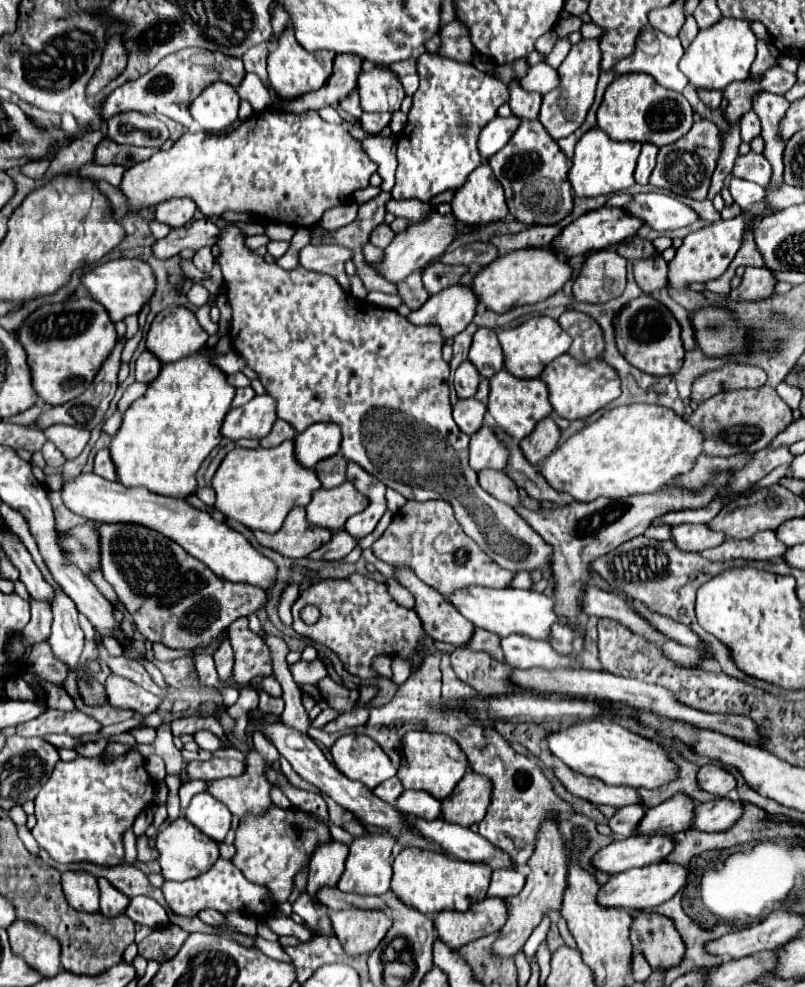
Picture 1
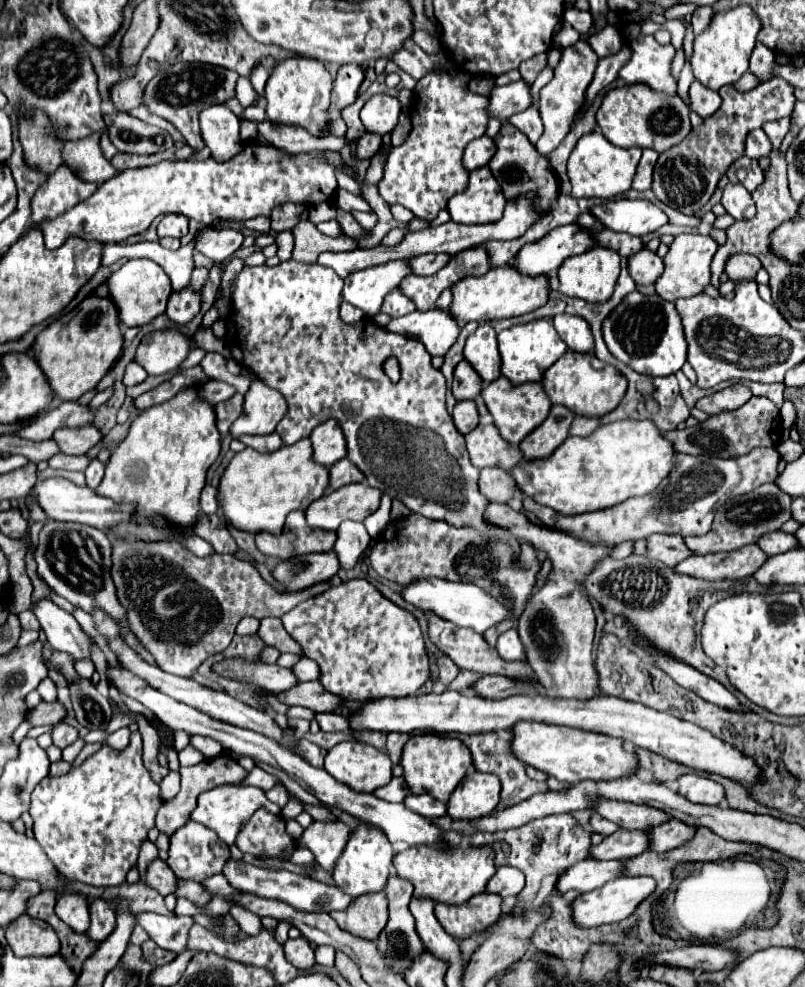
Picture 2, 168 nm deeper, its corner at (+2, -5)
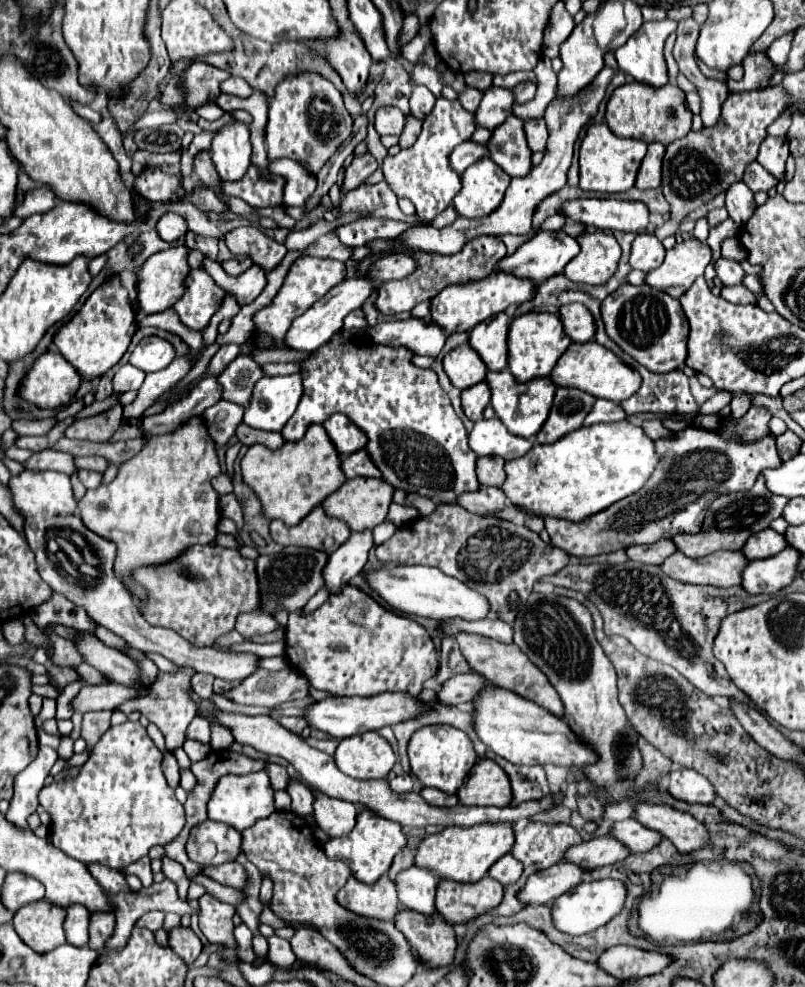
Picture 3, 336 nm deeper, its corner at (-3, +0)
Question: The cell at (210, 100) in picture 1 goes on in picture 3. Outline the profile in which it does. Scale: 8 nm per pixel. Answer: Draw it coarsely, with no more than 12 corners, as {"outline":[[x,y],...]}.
{"outline":[[223,124],[211,144],[221,180],[239,180],[251,164],[251,130]]}

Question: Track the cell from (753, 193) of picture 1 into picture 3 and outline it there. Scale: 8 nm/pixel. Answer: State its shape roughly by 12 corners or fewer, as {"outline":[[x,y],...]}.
{"outline":[[745,182],[729,186],[725,208],[739,226],[755,210]]}

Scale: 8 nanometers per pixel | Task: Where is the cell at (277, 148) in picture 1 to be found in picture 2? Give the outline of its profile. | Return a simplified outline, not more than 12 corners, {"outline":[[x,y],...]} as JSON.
{"outline":[[246,141],[226,163],[126,169],[40,229],[104,245],[330,203],[340,153]]}

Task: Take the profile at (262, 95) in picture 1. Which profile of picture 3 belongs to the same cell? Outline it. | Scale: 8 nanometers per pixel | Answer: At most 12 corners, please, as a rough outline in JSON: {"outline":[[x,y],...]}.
{"outline":[[233,76],[221,84],[221,92],[247,98],[249,82]]}

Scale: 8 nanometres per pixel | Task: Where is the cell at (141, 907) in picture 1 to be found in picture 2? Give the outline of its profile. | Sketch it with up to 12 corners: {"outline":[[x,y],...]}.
{"outline":[[138,915],[150,939],[172,953],[188,943],[190,916]]}

